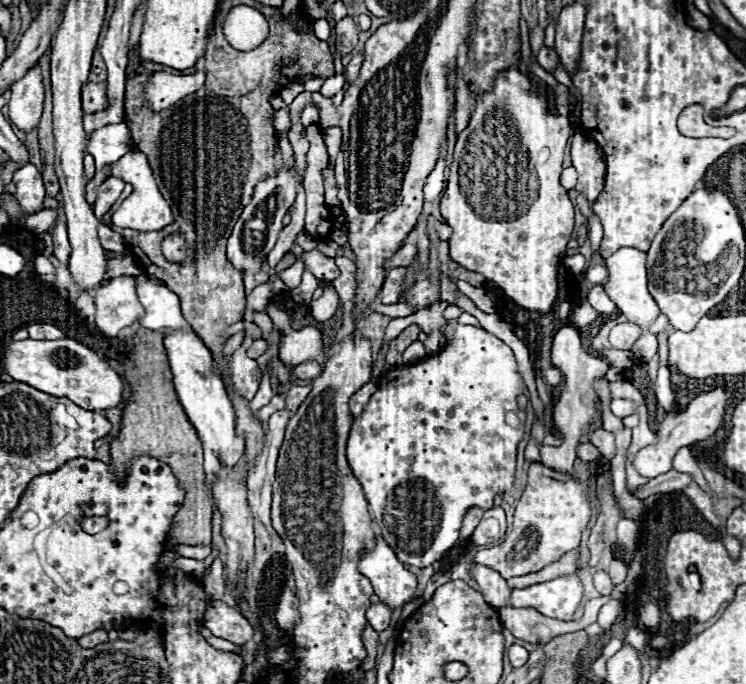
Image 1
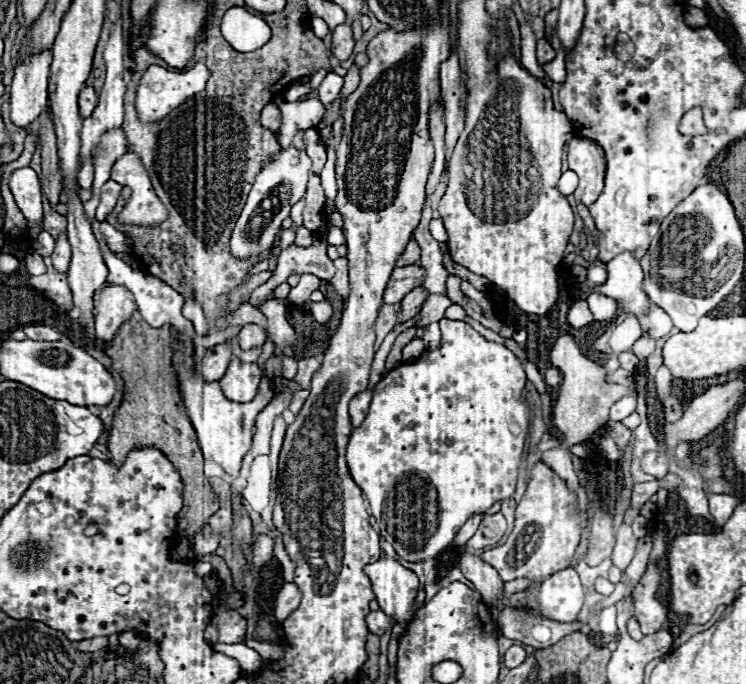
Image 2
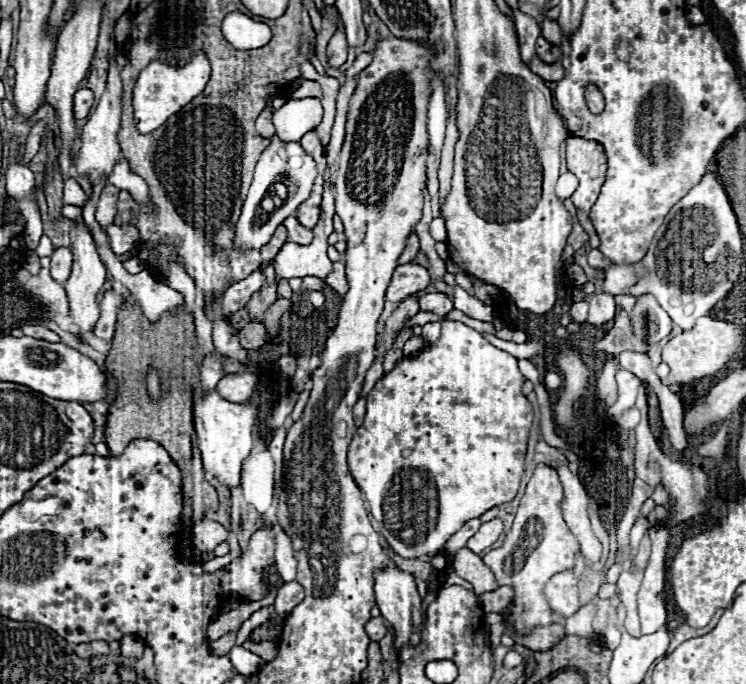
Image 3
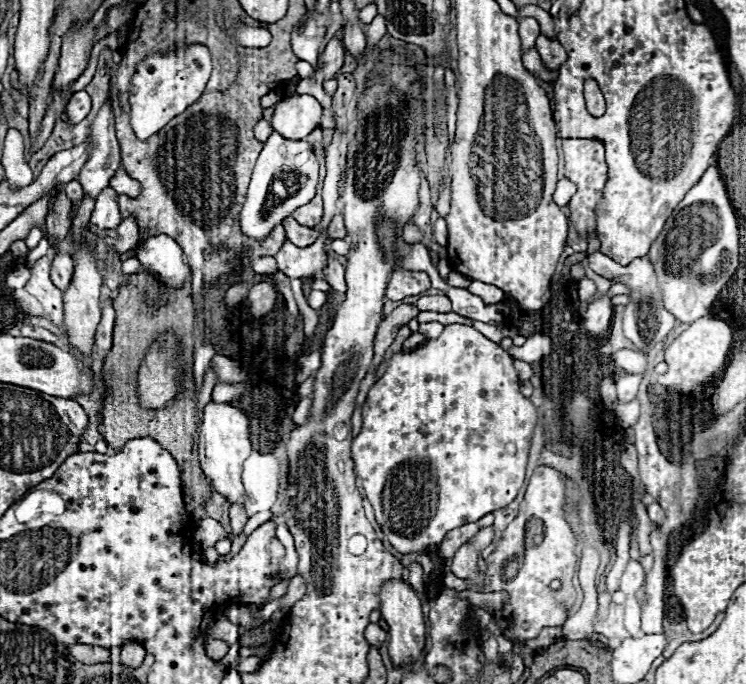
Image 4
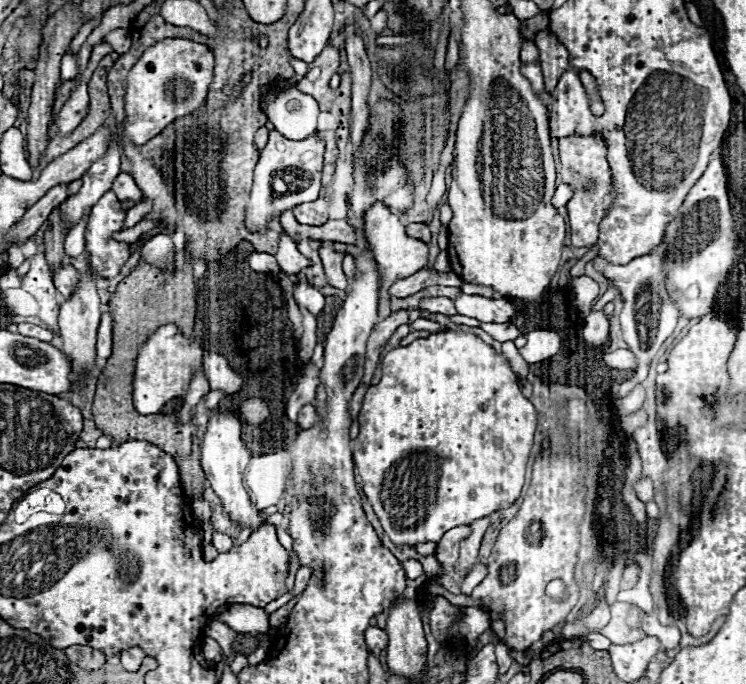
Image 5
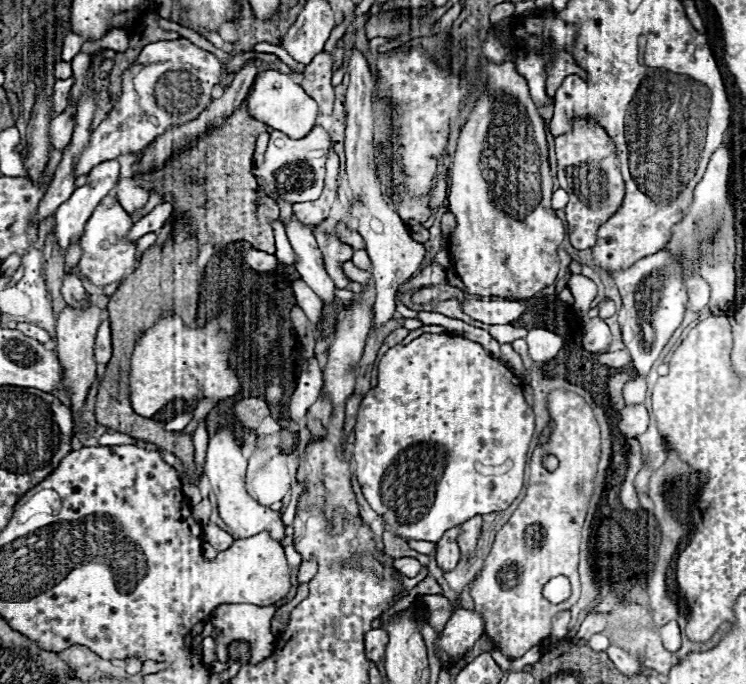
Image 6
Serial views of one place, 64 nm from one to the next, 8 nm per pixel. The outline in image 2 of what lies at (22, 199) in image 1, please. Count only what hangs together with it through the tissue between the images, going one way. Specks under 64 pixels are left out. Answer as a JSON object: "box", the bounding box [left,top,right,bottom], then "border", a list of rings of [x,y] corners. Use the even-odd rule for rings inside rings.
{"box":[8,166,42,242],"border":[[[30,166],[14,170],[8,178],[8,188],[28,220],[30,238],[36,242],[38,234],[42,232],[42,192],[36,172]]]}

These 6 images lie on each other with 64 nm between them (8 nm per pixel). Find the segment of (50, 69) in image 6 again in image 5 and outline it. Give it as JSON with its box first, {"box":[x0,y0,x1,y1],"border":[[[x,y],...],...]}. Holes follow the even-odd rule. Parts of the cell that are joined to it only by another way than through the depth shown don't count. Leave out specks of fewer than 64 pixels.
{"box":[60,56,78,80],"border":[[[66,56],[62,58],[62,66],[60,66],[60,80],[72,80],[78,72],[78,66],[76,66],[76,56]]]}

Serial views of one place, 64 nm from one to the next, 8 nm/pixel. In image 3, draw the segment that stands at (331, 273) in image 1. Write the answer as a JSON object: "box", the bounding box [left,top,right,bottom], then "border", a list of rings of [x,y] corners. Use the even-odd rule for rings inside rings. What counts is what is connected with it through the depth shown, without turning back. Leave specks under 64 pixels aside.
{"box":[274,200,334,280],"border":[[[326,200],[320,222],[316,224],[316,234],[314,234],[312,244],[296,246],[292,242],[286,242],[280,248],[280,252],[274,258],[276,280],[280,280],[280,278],[290,280],[290,278],[304,278],[304,276],[326,278],[330,274],[332,262],[326,256],[326,248],[328,248],[326,240],[334,232],[332,216],[334,216],[332,200]]]}

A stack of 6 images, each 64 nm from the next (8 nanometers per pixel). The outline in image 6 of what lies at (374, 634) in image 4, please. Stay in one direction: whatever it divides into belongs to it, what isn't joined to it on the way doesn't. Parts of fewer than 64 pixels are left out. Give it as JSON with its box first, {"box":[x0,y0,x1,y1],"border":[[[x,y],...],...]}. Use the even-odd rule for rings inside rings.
{"box":[366,628,388,664],"border":[[[372,628],[366,632],[366,658],[374,664],[384,660],[388,646],[388,632],[384,628]]]}

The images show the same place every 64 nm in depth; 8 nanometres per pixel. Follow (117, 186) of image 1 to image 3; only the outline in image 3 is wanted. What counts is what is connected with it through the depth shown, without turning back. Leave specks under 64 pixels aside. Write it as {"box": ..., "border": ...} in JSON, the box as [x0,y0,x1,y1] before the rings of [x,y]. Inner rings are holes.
{"box":[96,184,120,228],"border":[[[106,184],[104,190],[102,190],[102,194],[100,194],[100,200],[98,200],[98,206],[96,206],[96,222],[98,222],[102,228],[114,224],[118,192],[120,192],[120,190],[116,190],[112,184]]]}

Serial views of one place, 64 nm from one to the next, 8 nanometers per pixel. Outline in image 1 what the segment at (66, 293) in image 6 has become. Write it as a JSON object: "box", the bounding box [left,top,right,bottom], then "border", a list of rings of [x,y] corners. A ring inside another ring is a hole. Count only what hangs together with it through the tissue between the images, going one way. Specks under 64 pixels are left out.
{"box":[52,216,70,266],"border":[[[64,216],[58,218],[58,224],[54,226],[54,232],[52,232],[52,240],[54,240],[54,256],[58,258],[58,262],[62,266],[66,266],[68,258],[70,258],[70,242],[68,242],[68,236],[66,236]]]}

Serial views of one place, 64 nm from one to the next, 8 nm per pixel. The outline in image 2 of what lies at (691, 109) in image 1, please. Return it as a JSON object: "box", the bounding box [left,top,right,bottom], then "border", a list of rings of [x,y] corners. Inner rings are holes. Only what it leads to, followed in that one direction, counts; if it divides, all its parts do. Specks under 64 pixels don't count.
{"box":[680,108,706,134],"border":[[[698,108],[684,114],[684,118],[680,122],[680,132],[682,134],[704,134],[704,130],[706,130],[706,126],[702,122],[702,114],[700,114]]]}

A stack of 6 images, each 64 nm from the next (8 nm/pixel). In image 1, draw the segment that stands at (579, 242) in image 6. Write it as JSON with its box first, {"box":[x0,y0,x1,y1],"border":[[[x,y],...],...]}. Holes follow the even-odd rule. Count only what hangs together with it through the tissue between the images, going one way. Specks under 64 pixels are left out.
{"box":[572,134,606,202],"border":[[[576,134],[572,138],[572,166],[578,170],[576,192],[584,194],[588,202],[594,202],[604,188],[606,176],[606,160],[602,148],[588,136]]]}

